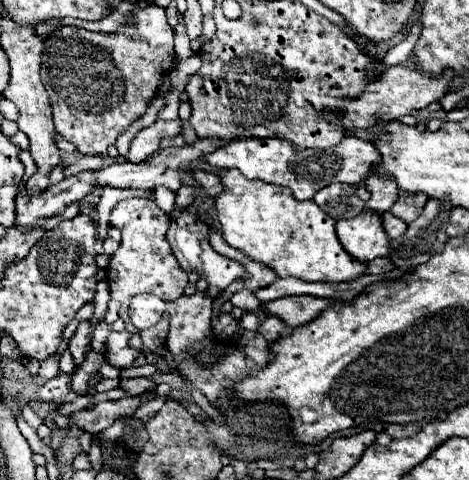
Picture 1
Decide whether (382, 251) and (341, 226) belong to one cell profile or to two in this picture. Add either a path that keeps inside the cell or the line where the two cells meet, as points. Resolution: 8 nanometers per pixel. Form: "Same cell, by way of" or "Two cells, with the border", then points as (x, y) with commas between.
Same cell, by way of (375, 251), (363, 251)

